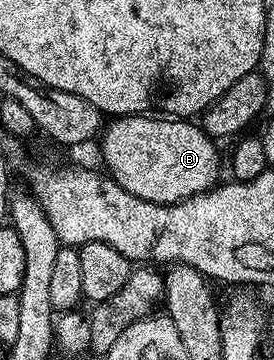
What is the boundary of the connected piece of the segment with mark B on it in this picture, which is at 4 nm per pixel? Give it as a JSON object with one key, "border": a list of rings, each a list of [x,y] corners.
{"border":[[[153,114],[119,116],[104,125],[99,141],[101,156],[109,167],[108,175],[123,190],[156,204],[178,204],[188,196],[210,191],[217,176],[214,141],[188,119],[156,120],[155,117]]]}

